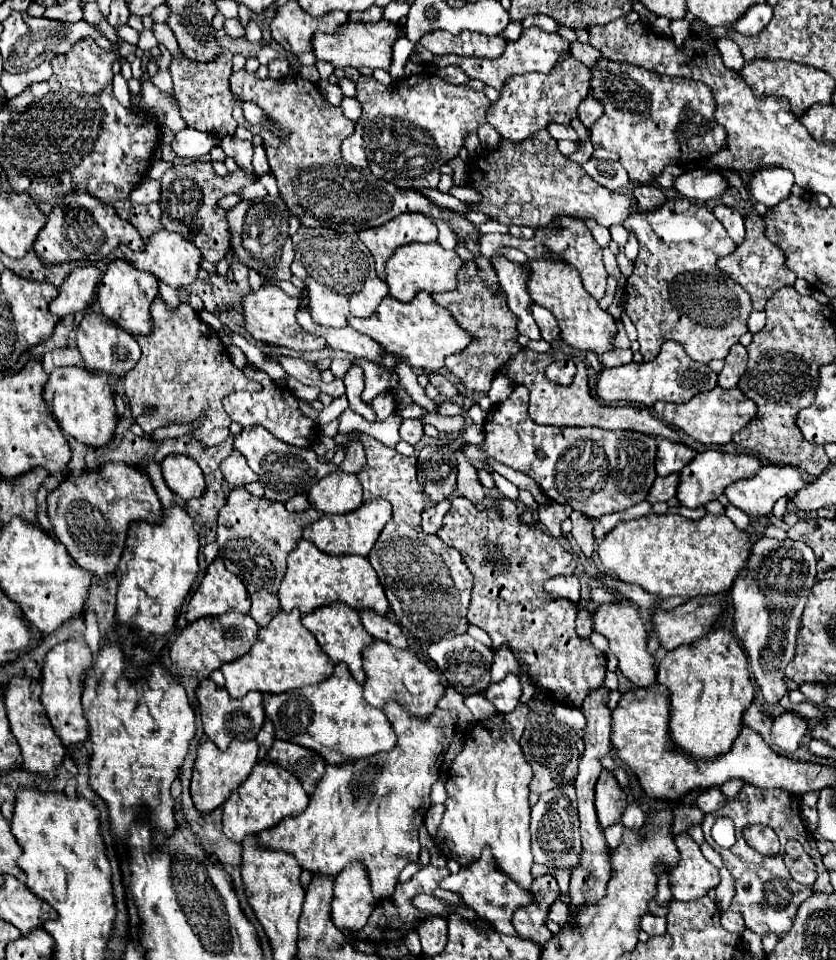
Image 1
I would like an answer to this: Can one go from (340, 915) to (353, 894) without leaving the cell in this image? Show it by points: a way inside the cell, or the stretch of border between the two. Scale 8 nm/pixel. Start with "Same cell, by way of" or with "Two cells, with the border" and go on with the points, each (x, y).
Same cell, by way of (340, 914)

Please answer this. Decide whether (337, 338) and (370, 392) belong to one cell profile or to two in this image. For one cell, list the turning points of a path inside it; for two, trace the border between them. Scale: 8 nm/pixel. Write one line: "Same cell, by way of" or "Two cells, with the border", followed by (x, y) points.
Two cells, with the border (351, 359), (365, 358), (367, 361), (371, 361), (371, 363), (376, 363), (381, 369), (389, 373), (396, 373)

